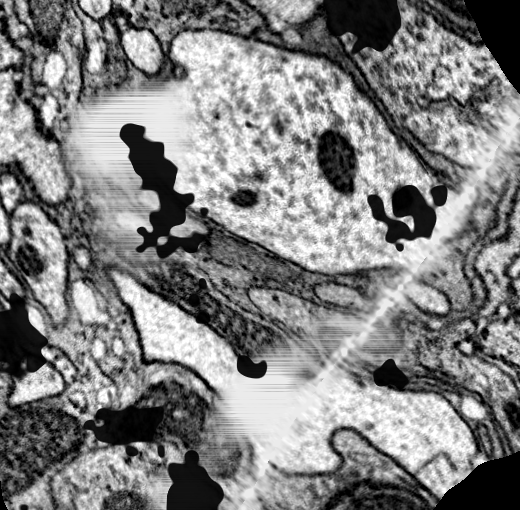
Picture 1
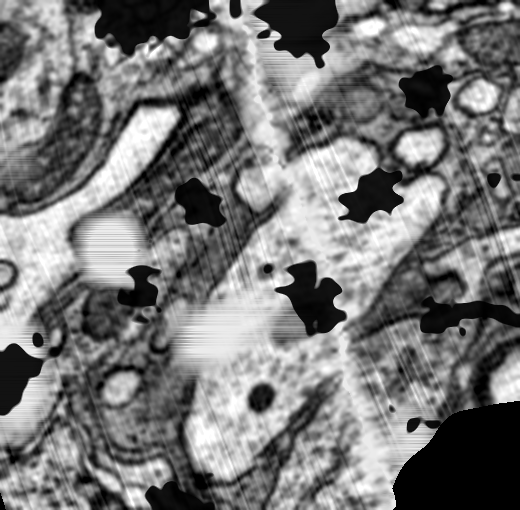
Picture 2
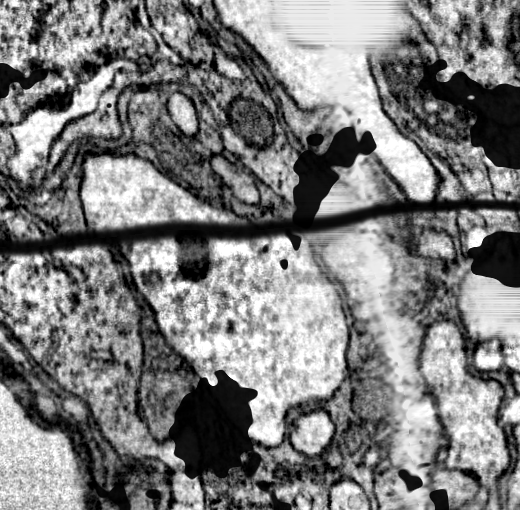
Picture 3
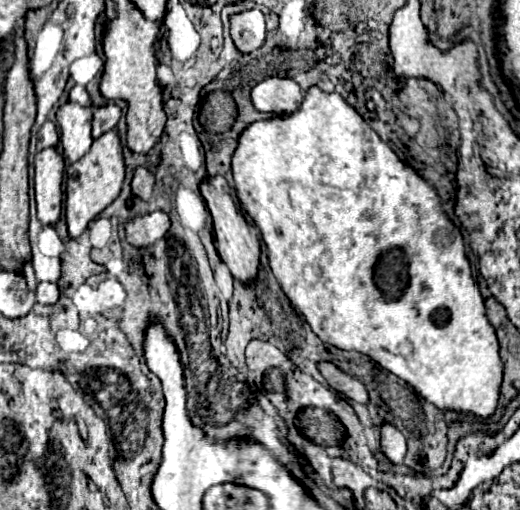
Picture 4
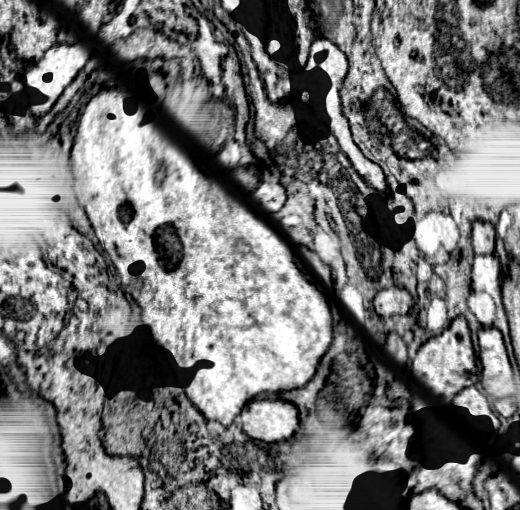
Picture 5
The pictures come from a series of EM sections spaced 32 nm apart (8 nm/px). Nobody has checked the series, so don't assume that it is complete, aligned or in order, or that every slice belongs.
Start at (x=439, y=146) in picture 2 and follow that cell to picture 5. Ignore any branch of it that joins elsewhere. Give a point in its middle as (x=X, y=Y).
(x=265, y=420)

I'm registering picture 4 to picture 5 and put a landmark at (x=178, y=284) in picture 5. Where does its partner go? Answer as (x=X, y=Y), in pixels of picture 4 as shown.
(x=387, y=234)

